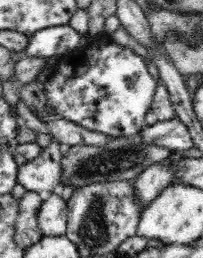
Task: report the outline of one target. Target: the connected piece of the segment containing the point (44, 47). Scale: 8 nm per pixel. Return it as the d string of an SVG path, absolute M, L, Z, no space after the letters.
M70 25L44 28L30 37L31 42L22 53L25 56L64 56L84 47L88 37L86 34L81 38Z

